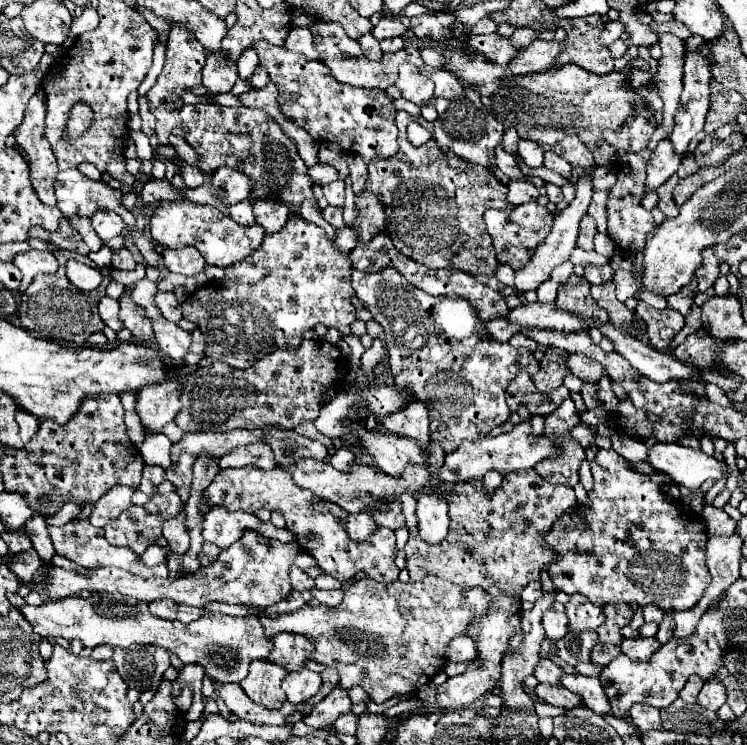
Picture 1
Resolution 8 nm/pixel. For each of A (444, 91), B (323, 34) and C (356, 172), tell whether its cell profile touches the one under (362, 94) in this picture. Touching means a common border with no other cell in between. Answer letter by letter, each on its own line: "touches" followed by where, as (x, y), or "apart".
A: apart
B: touches (346, 83)
C: touches (361, 156)

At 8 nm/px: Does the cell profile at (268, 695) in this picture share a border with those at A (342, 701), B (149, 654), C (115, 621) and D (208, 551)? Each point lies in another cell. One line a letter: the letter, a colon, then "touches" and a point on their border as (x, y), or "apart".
A: apart
B: apart
C: touches (257, 658)
D: apart

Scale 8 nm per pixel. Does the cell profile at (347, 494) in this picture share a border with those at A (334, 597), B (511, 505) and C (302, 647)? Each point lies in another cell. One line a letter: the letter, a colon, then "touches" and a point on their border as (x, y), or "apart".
A: apart
B: touches (400, 507)
C: apart

